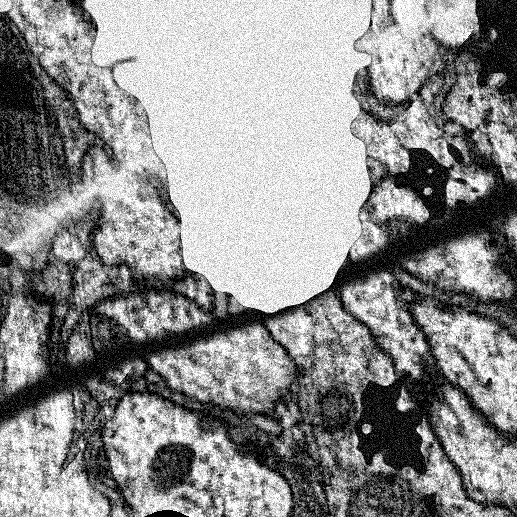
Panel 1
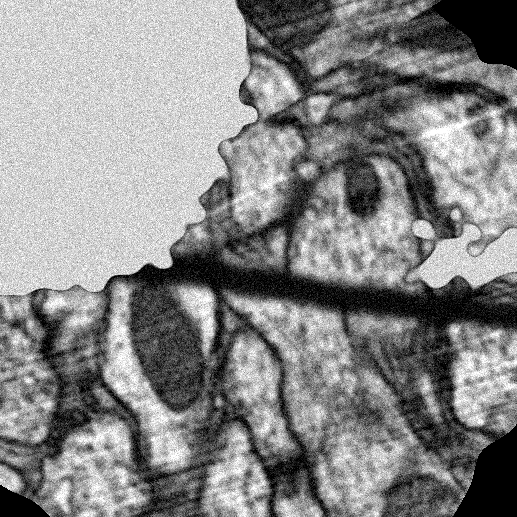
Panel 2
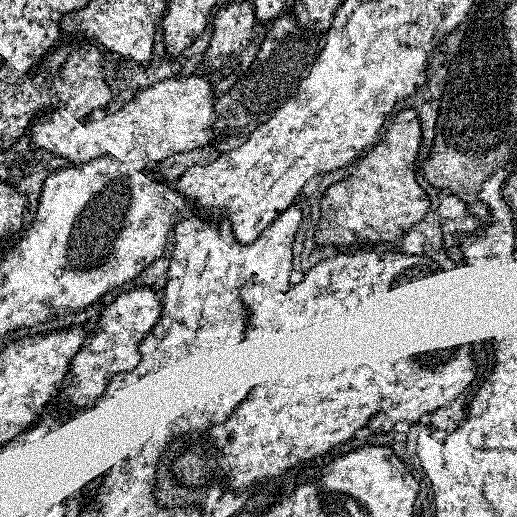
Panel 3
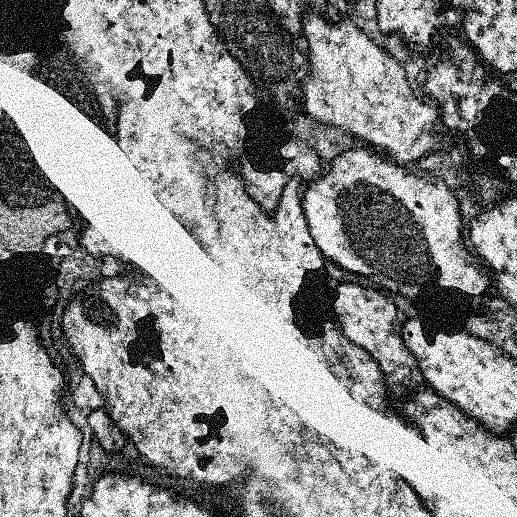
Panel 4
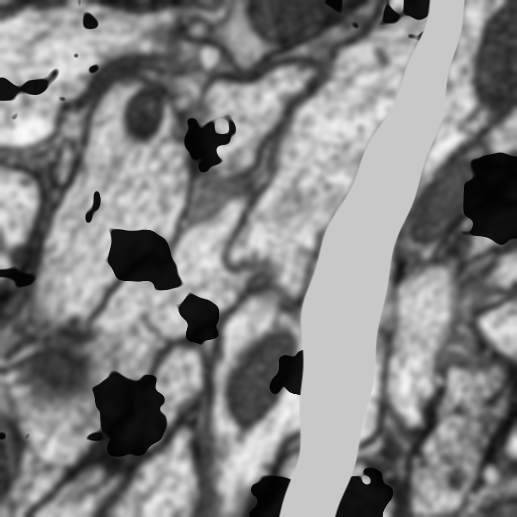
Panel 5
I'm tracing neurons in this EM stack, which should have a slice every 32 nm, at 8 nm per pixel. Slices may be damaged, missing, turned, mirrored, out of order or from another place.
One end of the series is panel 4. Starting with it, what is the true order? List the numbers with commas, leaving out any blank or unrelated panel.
4, 2, 1, 5, 3

